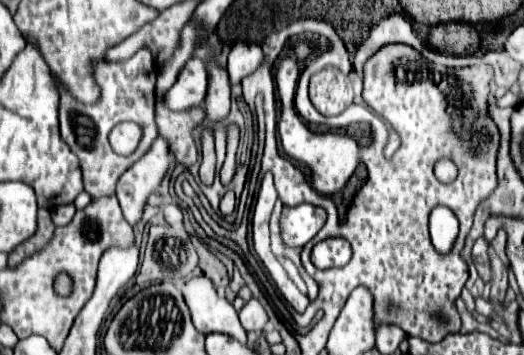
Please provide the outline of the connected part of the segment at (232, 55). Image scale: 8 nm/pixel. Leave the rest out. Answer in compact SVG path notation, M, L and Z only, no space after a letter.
M237 42L229 52L229 64L227 64L231 84L241 84L241 80L253 74L261 62L263 62L261 46Z

